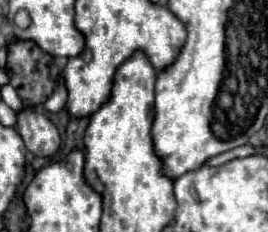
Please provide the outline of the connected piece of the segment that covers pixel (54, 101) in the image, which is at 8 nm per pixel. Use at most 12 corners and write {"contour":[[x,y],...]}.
{"contour":[[60,77],[54,93],[44,107],[56,113],[66,105],[68,91]]}

